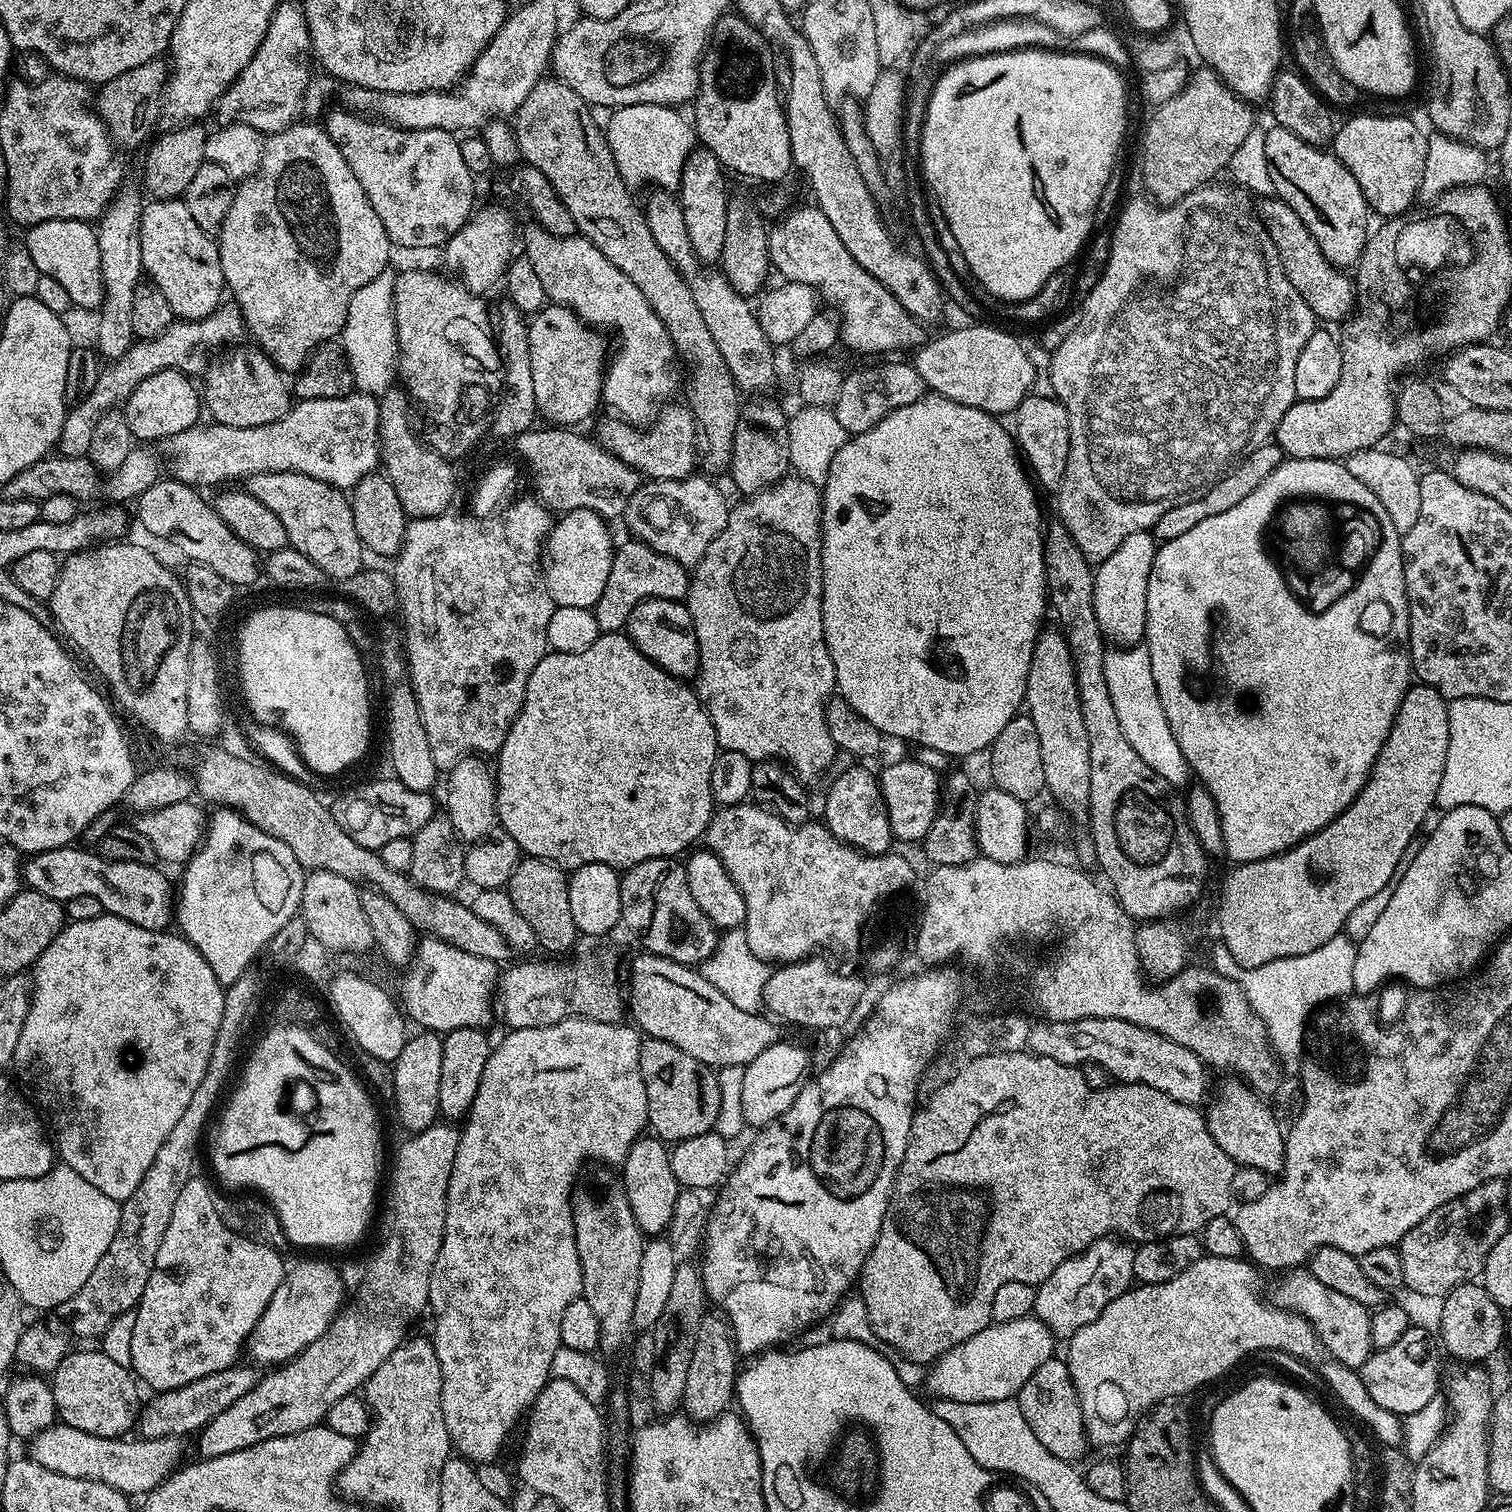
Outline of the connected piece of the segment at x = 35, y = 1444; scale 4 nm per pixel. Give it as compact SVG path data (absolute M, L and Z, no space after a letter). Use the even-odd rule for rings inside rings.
M57 1422L30 1441L30 1458L54 1474L66 1474L66 1478L97 1480L111 1488L117 1488L129 1498L143 1497L153 1492L162 1481L181 1467L185 1441L179 1436L163 1436L154 1440L143 1438L102 1438L98 1434L86 1434L74 1426Z

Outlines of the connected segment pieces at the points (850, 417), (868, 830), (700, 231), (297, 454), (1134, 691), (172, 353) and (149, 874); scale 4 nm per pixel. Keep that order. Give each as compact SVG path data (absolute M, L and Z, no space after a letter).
M896 360L893 364L876 364L873 368L860 368L852 373L849 371L842 382L834 411L839 425L849 437L853 437L870 430L886 414L902 406L910 406L910 402L918 402L918 398L924 395L926 387L914 364L903 364Z
M853 766L832 781L825 791L826 808L822 822L838 839L865 852L879 854L893 847L894 837L886 814L886 802L882 798L880 781L868 766Z
M697 146L686 158L678 189L682 218L686 218L690 244L694 246L697 258L708 266L719 261L722 246L726 242L726 210L730 189L724 176L726 177L726 169L720 159L708 148Z
M353 390L349 396L342 398L314 398L313 400L296 400L292 405L292 409L286 414L282 414L282 418L278 418L278 422L266 422L266 426L226 426L225 424L217 424L208 422L208 425L197 426L190 430L182 430L180 434L174 434L170 439L172 446L172 472L171 475L175 479L180 480L184 484L193 486L201 486L200 484L218 484L222 480L238 480L247 478L254 474L262 474L263 472L301 472L310 478L318 478L318 482L326 482L330 486L341 490L350 490L362 478L366 478L371 472L377 471L378 465L381 463L380 458L380 401L373 395Z
M1116 646L1105 651L1104 669L1106 670L1106 690L1110 690L1110 702L1114 702L1114 711L1118 714L1118 726L1122 734L1130 742L1134 750L1138 750L1138 758L1154 770L1166 782L1173 786L1180 786L1190 780L1190 769L1184 761L1182 750L1178 750L1178 742L1170 730L1170 724L1166 722L1166 710L1162 710L1162 702L1158 698L1158 686L1154 686L1154 670L1150 670L1150 654L1144 646Z
M224 302L206 318L180 320L171 324L158 338L137 339L130 350L122 354L122 358L101 367L98 382L94 382L94 390L90 390L82 402L69 407L62 426L59 451L65 456L85 455L90 450L90 437L94 434L94 424L98 422L101 412L109 412L128 400L130 394L134 394L134 386L138 386L138 382L144 382L150 378L150 374L158 374L158 370L167 368L177 368L192 378L199 377L207 369L214 354L235 345L239 341L236 339L240 335L243 337L245 332L244 315L240 313L239 306L235 302Z
M80 846L67 848L55 848L45 852L37 852L29 855L22 864L22 880L29 888L33 888L38 894L46 894L48 898L54 898L61 902L67 902L70 898L79 898L81 894L90 894L102 902L105 913L109 916L117 916L126 922L134 922L134 926L142 926L146 930L163 932L174 920L174 884L168 881L164 872L159 872L156 864L143 864L142 862L118 862L107 860L105 856L95 851L87 852Z

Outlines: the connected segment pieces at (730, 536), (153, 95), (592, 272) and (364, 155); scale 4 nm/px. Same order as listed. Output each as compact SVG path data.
M789 474L783 476L777 484L772 484L768 488L763 488L761 492L751 493L740 505L733 507L728 513L728 521L726 526L722 530L722 534L718 534L718 538L714 538L714 542L710 542L708 547L708 553L701 558L701 560L695 564L694 571L691 573L691 580L689 582L688 595L686 597L686 603L688 605L688 613L692 619L692 625L694 626L694 634L698 638L698 650L700 651L700 670L694 680L694 691L697 696L700 697L700 703L704 705L705 712L708 713L710 722L714 726L716 731L716 743L725 752L737 752L738 754L746 754L746 758L750 758L752 761L757 760L778 760L788 765L801 780L805 782L811 782L816 780L820 775L827 773L832 767L832 761L835 759L838 753L834 738L830 738L830 730L828 729L828 723L826 722L826 710L825 704L832 699L834 693L837 691L836 687L836 671L834 670L834 662L830 658L830 650L826 646L826 638L824 637L824 623L822 622L822 542L820 541L820 506L822 503L821 489L814 481L808 481L807 478L797 474Z
M163 59L151 60L142 62L142 66L134 66L134 70L126 70L126 74L118 74L118 78L99 85L94 96L94 111L107 128L108 135L120 148L136 148L153 135L152 127L155 126L156 120L158 124L161 119L161 101L164 98L169 71L169 65Z
M531 227L525 232L523 229L522 232L522 255L528 259L530 266L534 266L548 300L554 304L563 304L565 308L575 312L579 320L597 330L609 328L610 331L616 332L617 338L620 339L620 352L614 353L613 356L611 353L606 364L603 403L609 404L616 411L613 413L628 424L651 424L662 402L667 401L667 396L676 388L675 382L672 381L674 345L662 318L656 316L656 311L652 309L650 302L646 302L642 290L638 290L638 286L634 286L634 282L630 282L630 278L626 278L626 274L622 274L622 270L618 270L614 262L606 259L602 250L586 243L583 236L555 236L542 227Z
M344 108L329 111L323 117L322 127L334 146L342 150L342 158L346 158L350 170L354 170L354 178L362 182L362 190L366 190L374 214L382 218L389 240L397 249L443 249L448 240L462 230L477 203L477 181L472 172L466 170L460 140L441 128L396 128Z

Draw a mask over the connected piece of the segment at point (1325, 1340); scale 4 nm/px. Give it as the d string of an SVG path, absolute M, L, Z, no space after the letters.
M1288 1270L1281 1276L1284 1277L1276 1284L1276 1307L1297 1312L1304 1317L1318 1334L1321 1349L1331 1359L1347 1368L1359 1370L1374 1351L1370 1338L1372 1318L1369 1309L1354 1302L1354 1298L1346 1298L1346 1294L1338 1294L1338 1290L1330 1290L1330 1286L1318 1282L1318 1278L1314 1278L1310 1271Z

